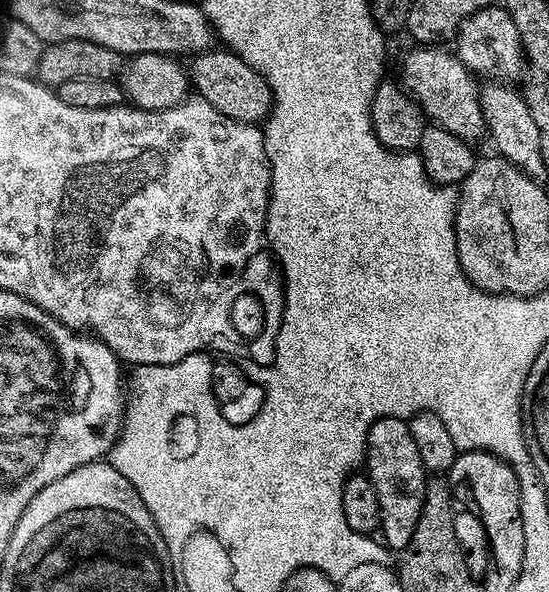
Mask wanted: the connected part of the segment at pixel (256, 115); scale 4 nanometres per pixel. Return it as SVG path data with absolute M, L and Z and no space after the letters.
M226 48L203 49L195 53L188 62L188 78L197 93L204 100L212 103L221 114L234 118L237 122L261 123L269 115L272 99L265 80L257 74L244 60Z

